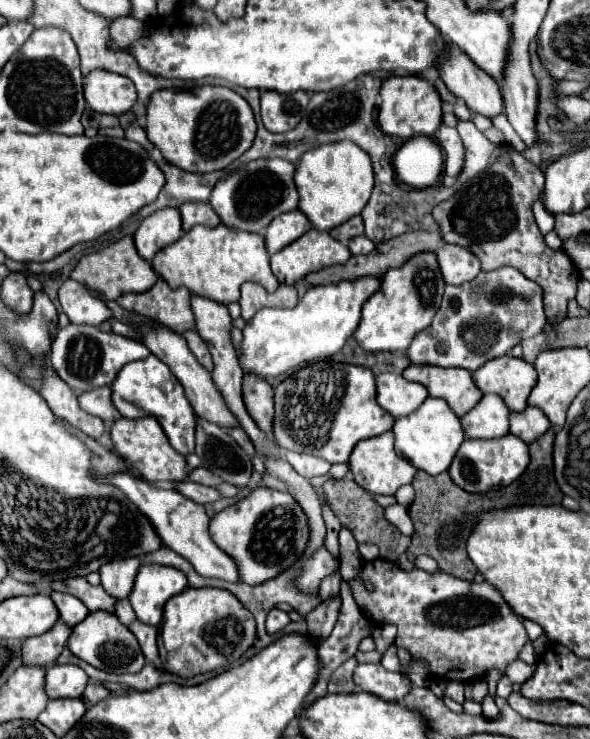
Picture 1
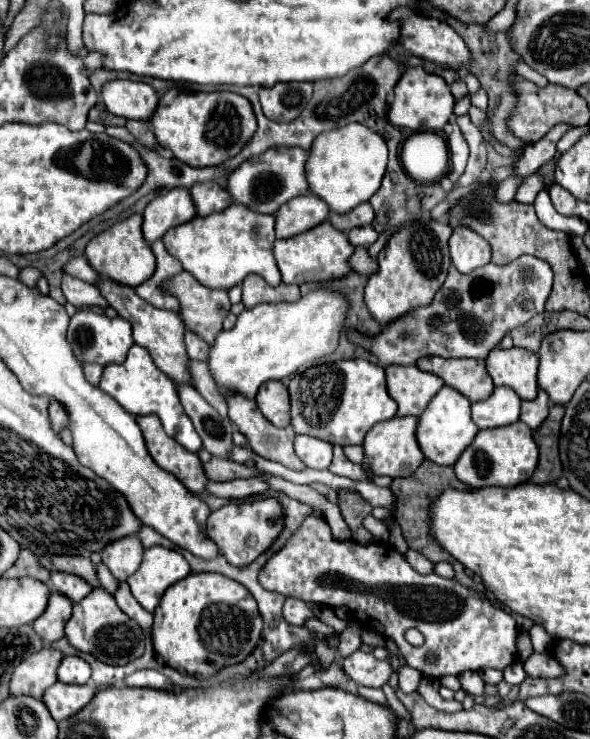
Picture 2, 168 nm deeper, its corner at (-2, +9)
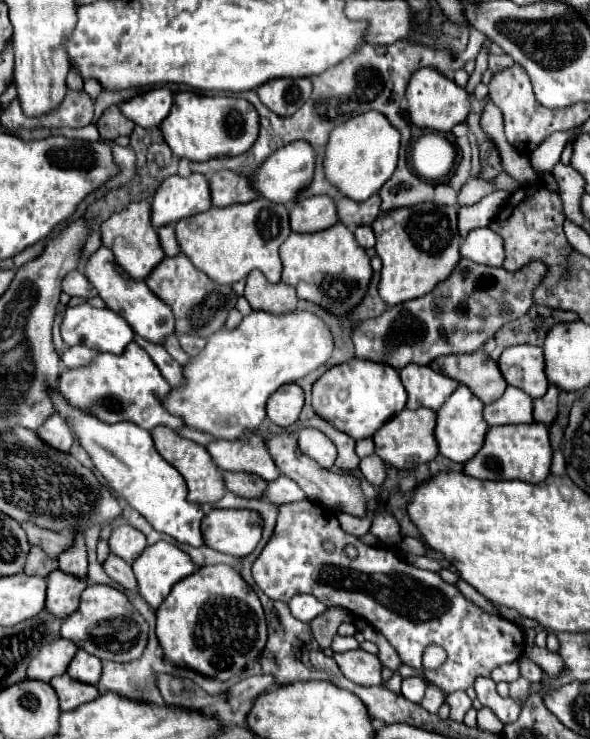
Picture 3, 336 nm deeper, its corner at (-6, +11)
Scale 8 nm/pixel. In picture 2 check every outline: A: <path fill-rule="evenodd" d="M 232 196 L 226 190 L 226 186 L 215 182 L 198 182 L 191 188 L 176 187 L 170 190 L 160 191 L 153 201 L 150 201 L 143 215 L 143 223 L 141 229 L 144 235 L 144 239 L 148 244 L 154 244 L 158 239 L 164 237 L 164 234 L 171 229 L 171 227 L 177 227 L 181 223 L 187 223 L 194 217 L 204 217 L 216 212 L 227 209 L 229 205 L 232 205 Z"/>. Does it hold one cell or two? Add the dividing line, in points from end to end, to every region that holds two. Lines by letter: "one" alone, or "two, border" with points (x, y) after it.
A: two, border (189, 188), (193, 202), (197, 215)

